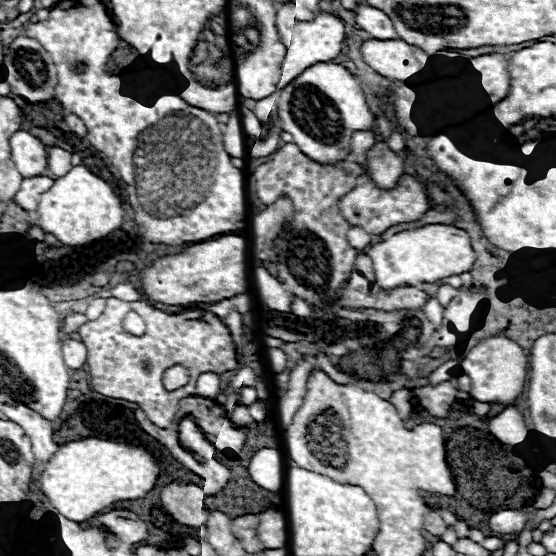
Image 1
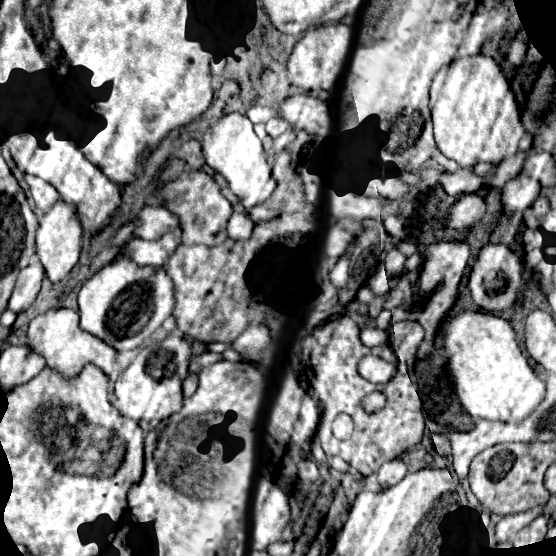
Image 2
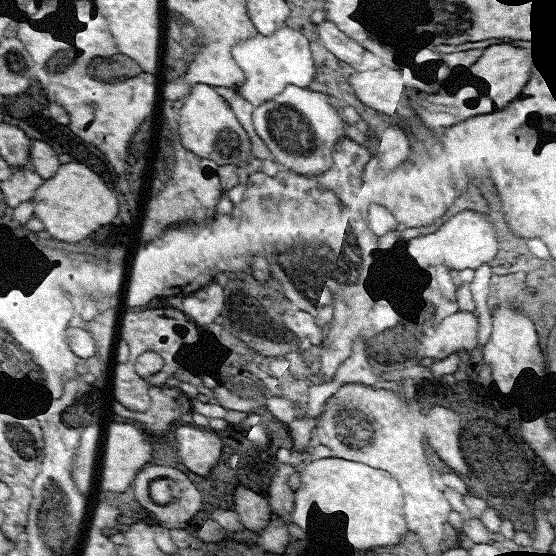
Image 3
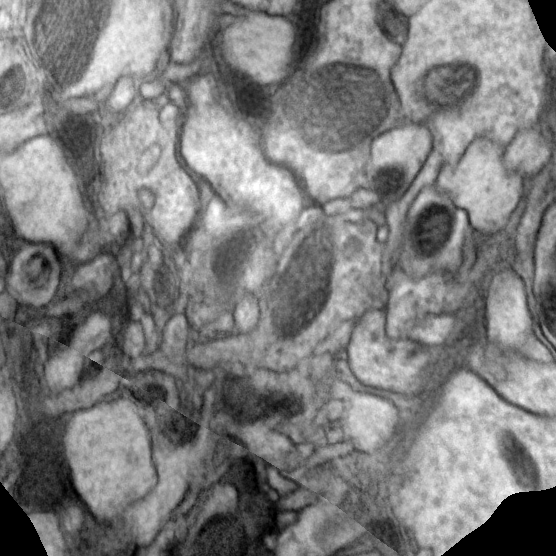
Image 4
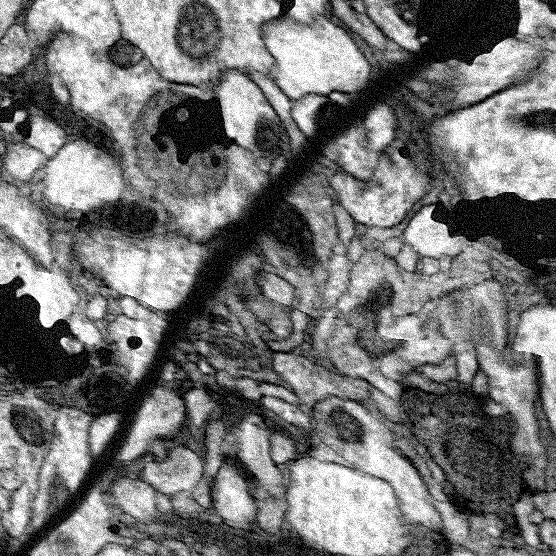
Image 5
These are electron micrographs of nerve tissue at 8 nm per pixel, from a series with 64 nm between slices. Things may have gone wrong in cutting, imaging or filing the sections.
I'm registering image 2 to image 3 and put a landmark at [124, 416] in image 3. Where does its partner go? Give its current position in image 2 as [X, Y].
[426, 342]

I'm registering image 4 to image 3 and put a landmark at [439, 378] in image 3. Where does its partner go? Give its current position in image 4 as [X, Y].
[260, 479]

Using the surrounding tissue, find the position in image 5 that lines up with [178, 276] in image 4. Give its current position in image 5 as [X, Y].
[237, 339]

